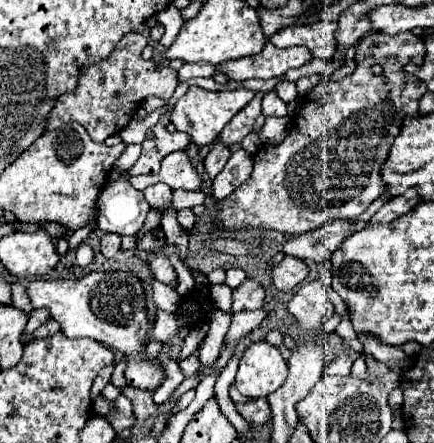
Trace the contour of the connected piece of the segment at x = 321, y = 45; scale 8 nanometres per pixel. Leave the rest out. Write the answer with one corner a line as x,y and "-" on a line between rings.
318,21
310,25
294,25
284,27
282,31
276,31
270,37
270,43
276,47
292,47
292,45
304,45
312,51
314,57
320,57
324,61
330,61
336,51
336,29
338,23
330,21

